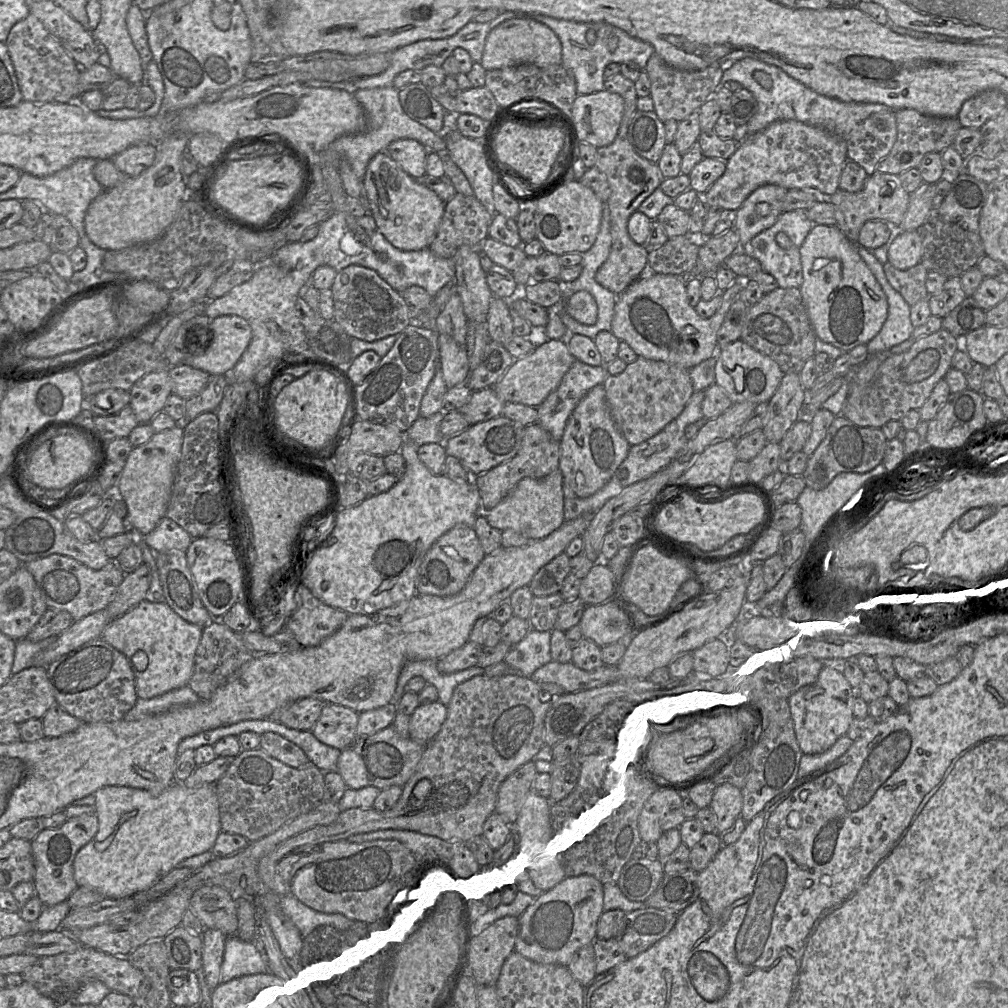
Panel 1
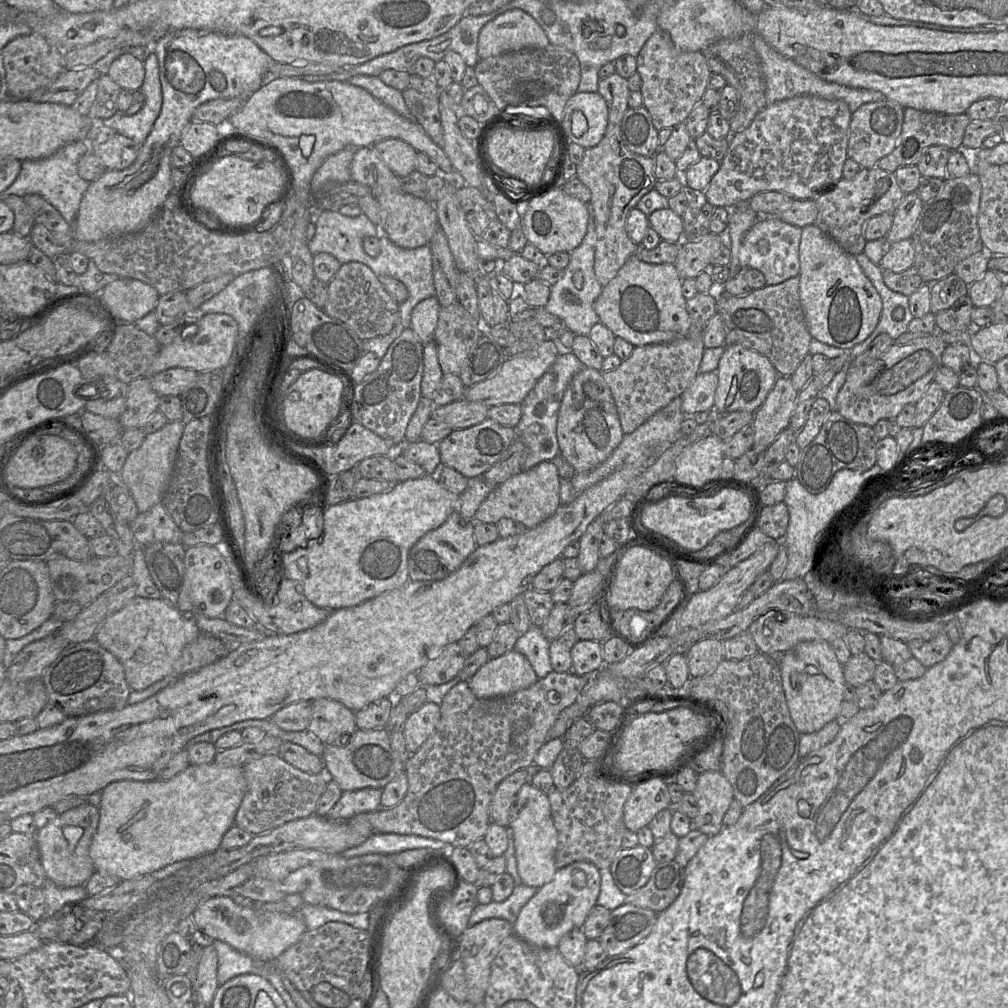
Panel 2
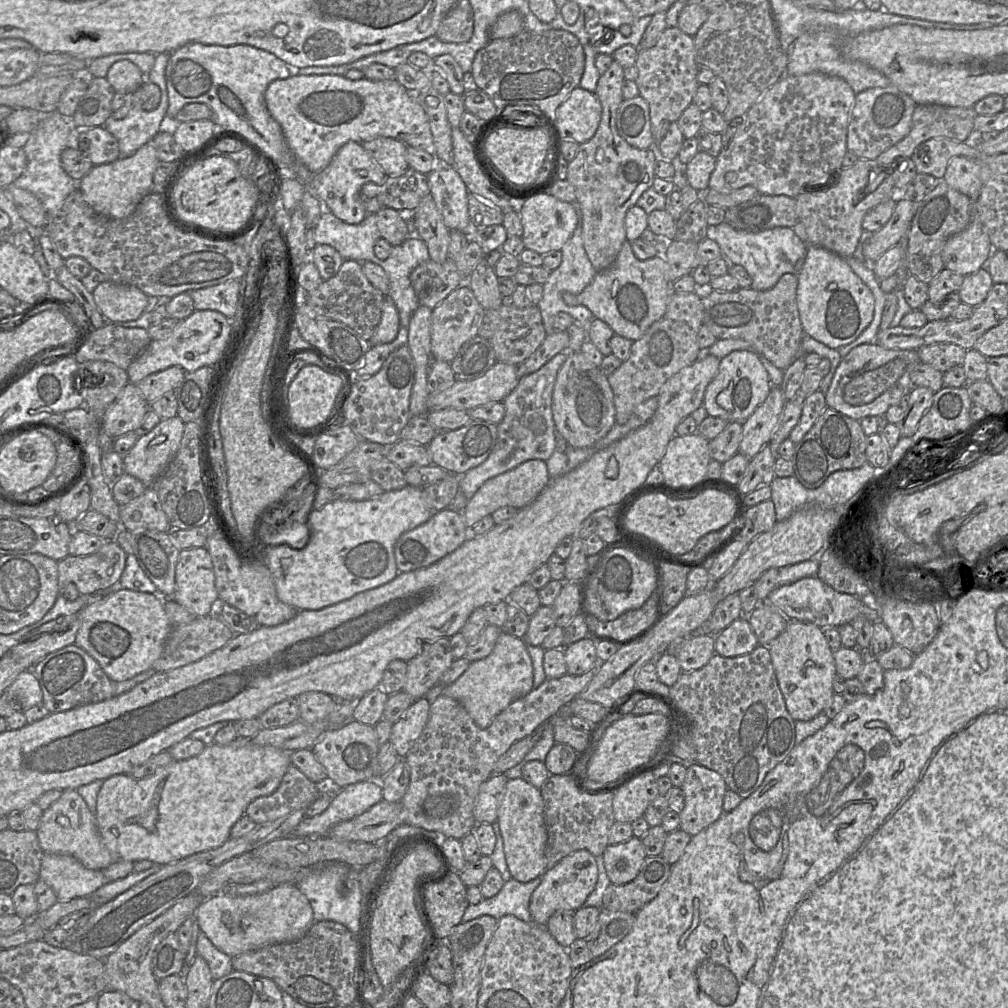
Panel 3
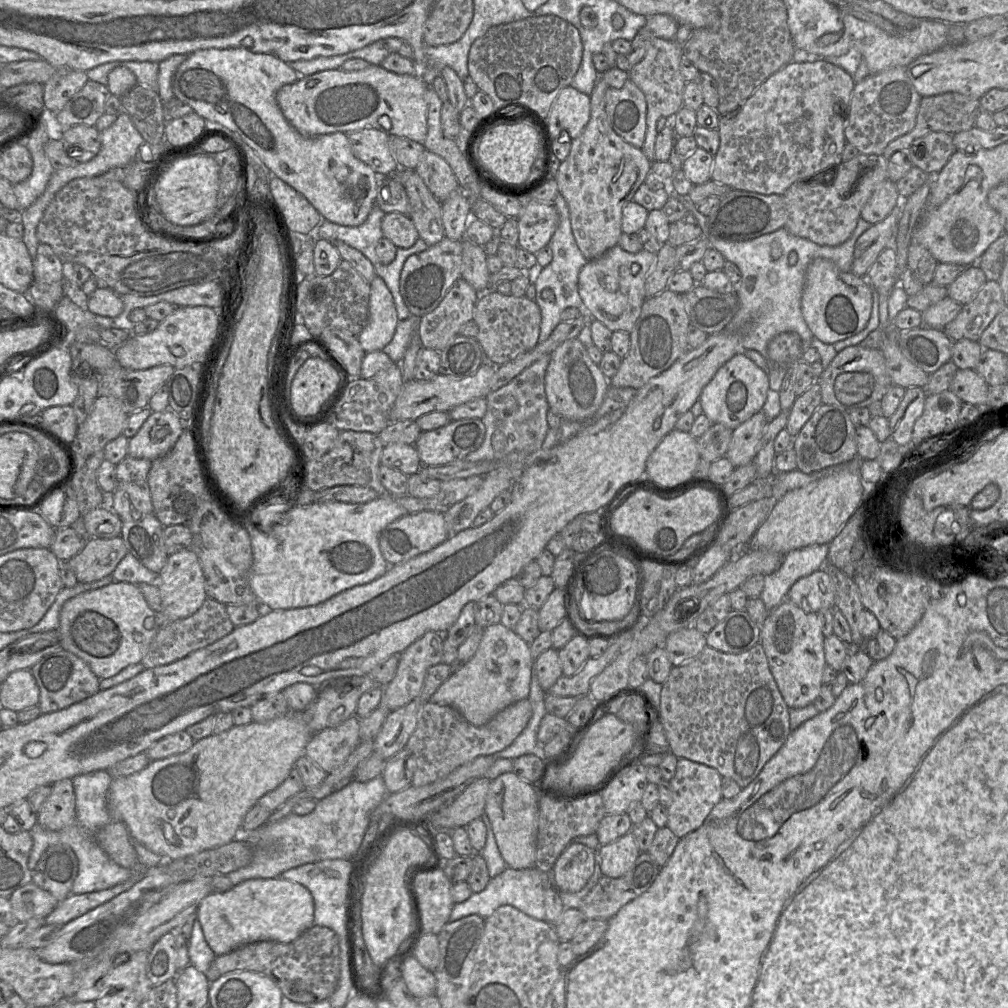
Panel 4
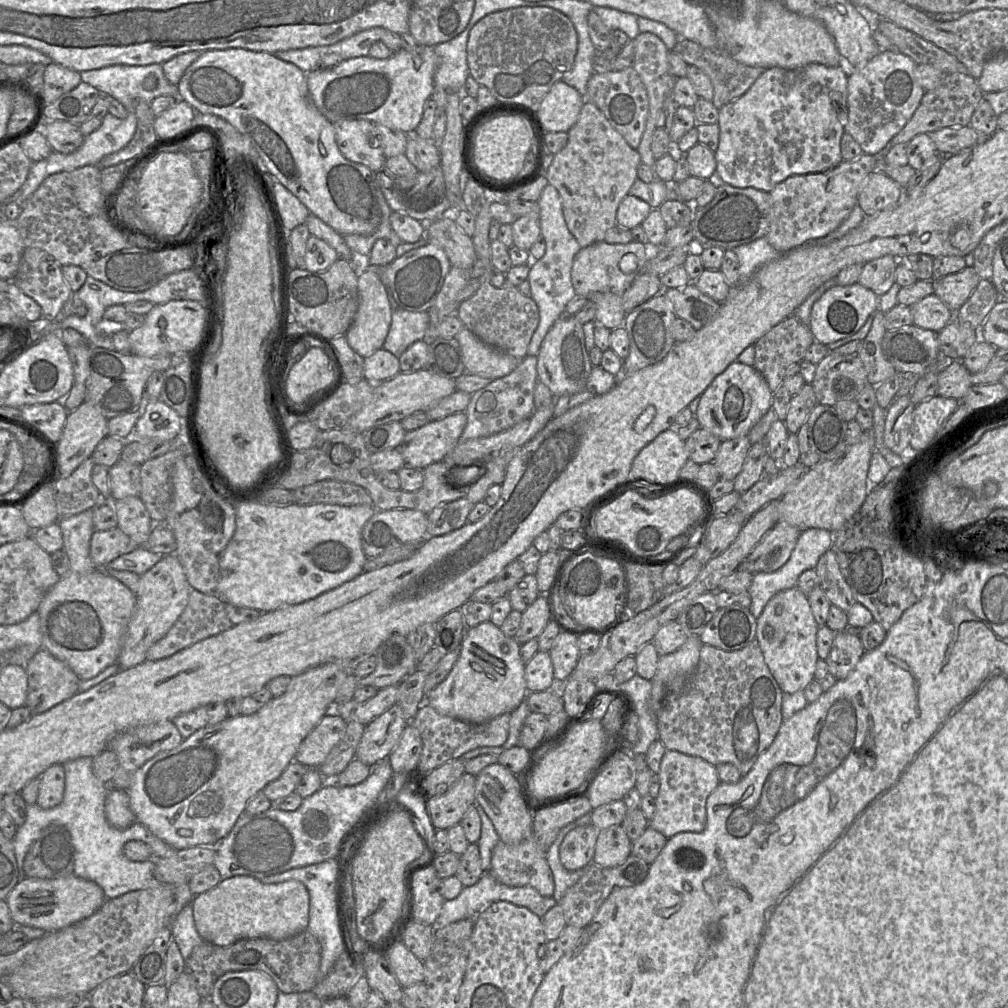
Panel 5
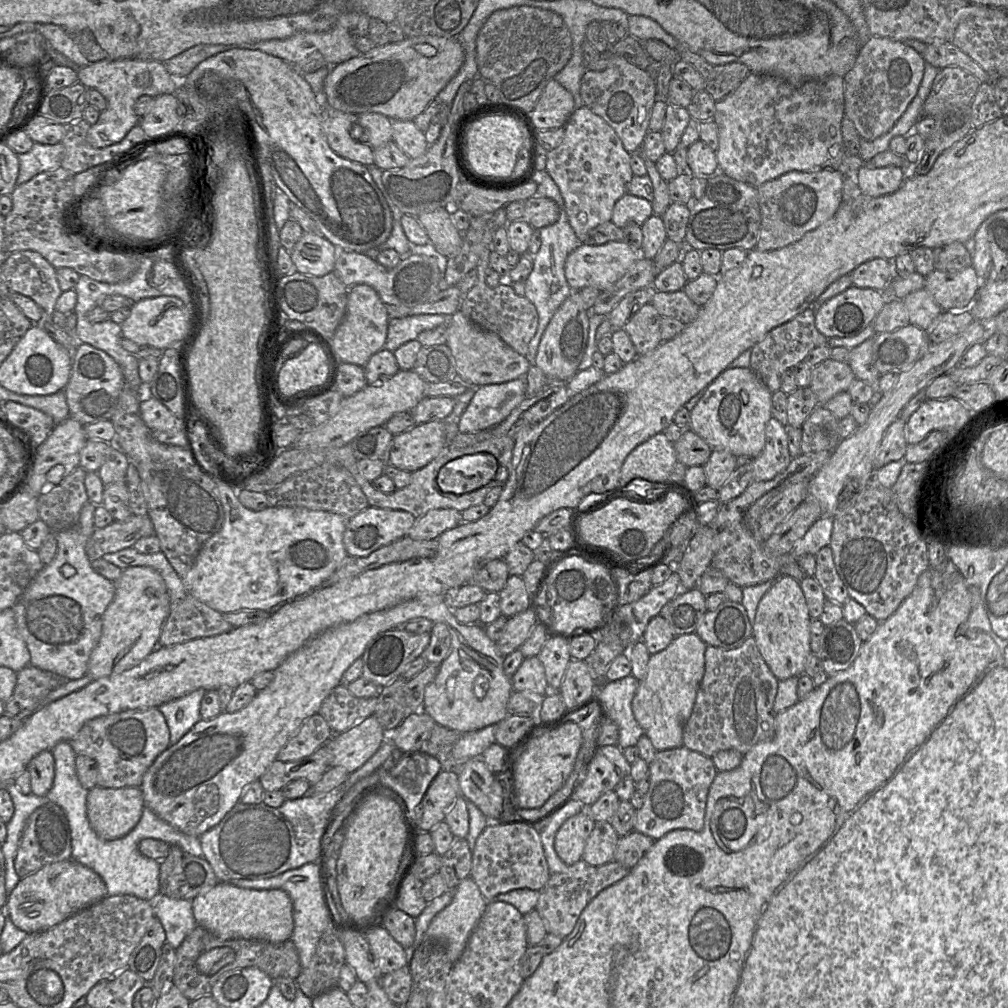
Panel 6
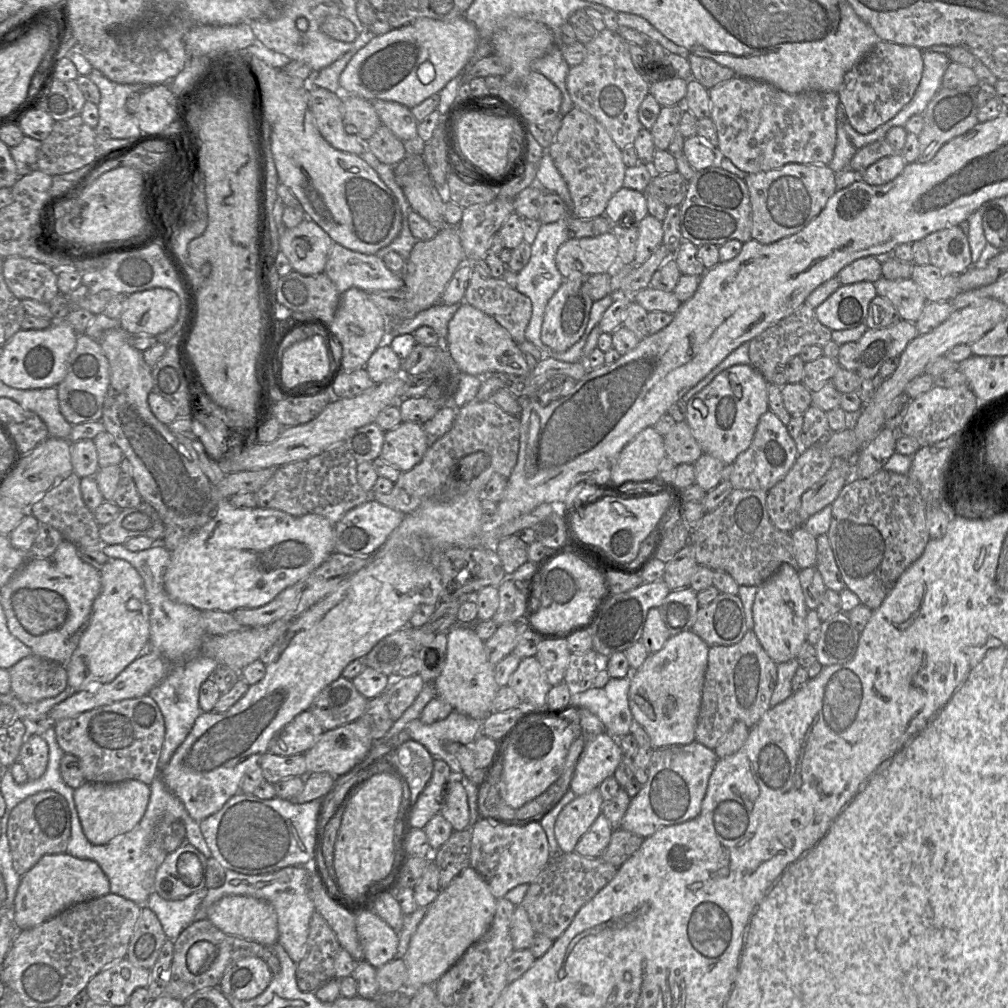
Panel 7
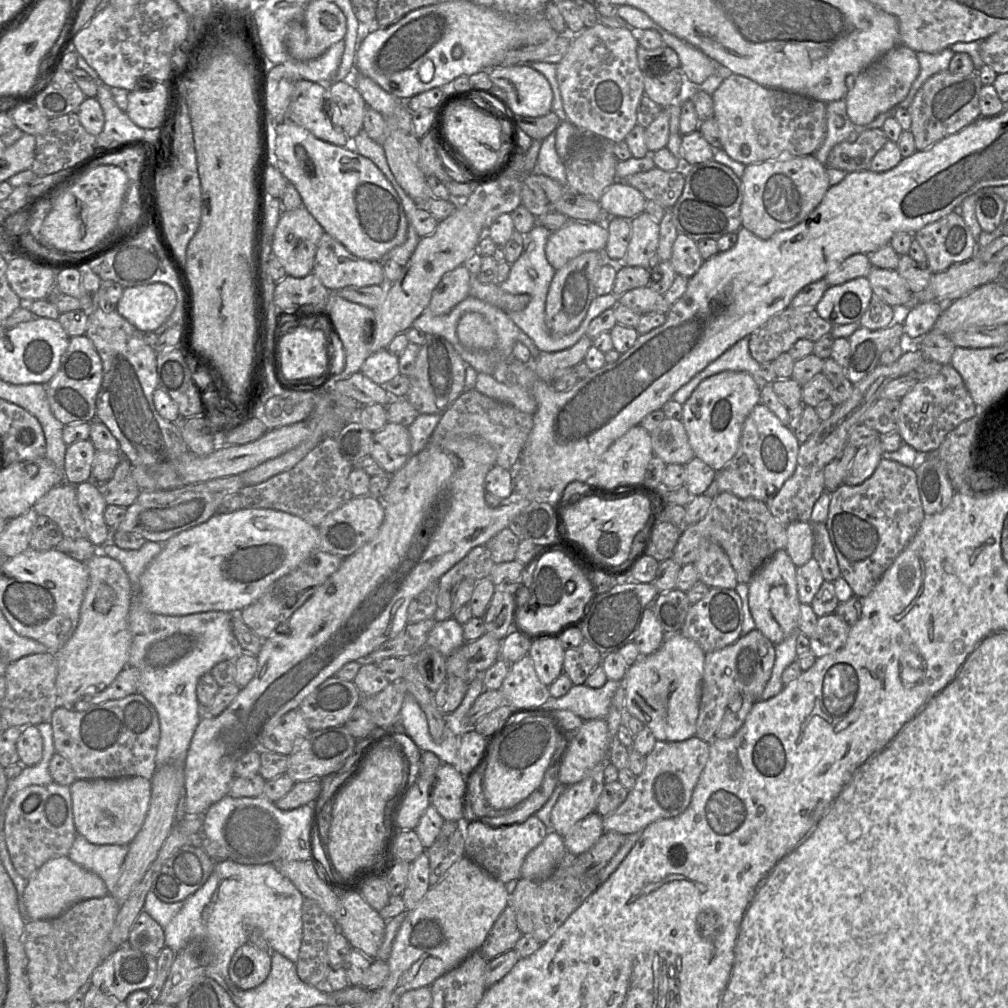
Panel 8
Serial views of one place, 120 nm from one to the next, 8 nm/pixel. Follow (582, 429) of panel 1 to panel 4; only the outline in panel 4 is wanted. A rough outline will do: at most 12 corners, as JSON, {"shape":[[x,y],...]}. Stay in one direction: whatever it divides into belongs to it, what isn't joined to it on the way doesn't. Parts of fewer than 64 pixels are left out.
{"shape":[[576,337],[551,354],[549,410],[588,423],[609,380]]}

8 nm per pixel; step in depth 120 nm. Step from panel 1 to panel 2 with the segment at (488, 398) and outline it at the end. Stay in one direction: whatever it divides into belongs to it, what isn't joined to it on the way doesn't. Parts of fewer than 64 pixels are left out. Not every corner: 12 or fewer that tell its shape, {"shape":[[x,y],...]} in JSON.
{"shape":[[459,399],[434,406],[431,418],[452,430],[487,419],[489,408]]}

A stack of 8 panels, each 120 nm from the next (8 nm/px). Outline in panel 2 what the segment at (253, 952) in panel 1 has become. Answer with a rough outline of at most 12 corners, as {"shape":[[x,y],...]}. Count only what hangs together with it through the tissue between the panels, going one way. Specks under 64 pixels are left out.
{"shape":[[200,934],[193,942],[214,946],[217,982],[258,972],[258,962],[225,942]]}

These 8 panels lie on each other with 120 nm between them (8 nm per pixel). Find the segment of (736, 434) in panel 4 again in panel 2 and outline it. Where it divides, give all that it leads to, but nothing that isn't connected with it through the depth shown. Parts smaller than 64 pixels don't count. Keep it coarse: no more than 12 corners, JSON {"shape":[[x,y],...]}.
{"shape":[[778,377],[751,425],[755,448],[789,426],[798,393]]}

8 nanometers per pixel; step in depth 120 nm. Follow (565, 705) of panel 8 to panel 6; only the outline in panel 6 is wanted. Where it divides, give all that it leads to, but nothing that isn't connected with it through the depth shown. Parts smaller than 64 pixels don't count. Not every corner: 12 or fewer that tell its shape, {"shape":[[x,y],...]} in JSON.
{"shape":[[607,681],[590,698],[618,728],[618,746],[644,734],[632,711],[640,681]]}

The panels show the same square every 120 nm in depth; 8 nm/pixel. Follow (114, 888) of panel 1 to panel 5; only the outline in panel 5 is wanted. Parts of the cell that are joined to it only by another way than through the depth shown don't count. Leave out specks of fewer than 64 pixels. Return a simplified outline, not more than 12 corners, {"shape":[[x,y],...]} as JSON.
{"shape":[[354,663],[291,677],[135,772],[136,822],[213,846],[295,760]]}

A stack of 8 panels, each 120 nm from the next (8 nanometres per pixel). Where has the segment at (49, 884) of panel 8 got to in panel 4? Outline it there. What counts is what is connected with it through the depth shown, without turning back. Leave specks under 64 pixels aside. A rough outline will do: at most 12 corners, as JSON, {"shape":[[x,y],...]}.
{"shape":[[33,882],[8,899],[14,919],[45,918],[59,904]]}

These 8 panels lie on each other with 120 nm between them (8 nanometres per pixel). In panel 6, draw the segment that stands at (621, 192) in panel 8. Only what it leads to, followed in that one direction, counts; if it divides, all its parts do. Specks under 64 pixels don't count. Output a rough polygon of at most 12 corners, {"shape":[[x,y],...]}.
{"shape":[[626,193],[611,222],[641,226],[653,214],[650,201]]}

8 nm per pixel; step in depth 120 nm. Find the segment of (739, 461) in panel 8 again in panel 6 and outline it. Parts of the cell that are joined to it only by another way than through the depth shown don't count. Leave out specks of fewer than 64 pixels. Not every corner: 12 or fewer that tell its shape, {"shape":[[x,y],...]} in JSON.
{"shape":[[771,417],[752,460],[753,481],[767,481],[792,460],[785,426]]}

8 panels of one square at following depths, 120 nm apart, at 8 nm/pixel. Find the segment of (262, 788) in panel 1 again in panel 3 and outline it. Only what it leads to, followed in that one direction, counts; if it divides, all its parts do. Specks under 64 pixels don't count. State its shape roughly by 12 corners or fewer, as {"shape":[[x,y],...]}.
{"shape":[[290,765],[244,815],[257,825],[306,810],[323,787]]}

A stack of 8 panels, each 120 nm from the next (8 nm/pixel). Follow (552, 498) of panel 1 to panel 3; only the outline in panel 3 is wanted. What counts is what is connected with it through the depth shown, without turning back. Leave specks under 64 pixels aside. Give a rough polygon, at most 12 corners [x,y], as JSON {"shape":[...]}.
{"shape":[[528,460],[488,479],[462,512],[471,529],[504,506],[524,508],[550,480]]}

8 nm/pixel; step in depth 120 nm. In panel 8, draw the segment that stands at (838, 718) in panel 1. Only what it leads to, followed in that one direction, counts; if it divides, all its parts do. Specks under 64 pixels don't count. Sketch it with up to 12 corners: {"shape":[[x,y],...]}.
{"shape":[[785,549],[748,582],[756,629],[778,644],[798,631],[797,567]]}

